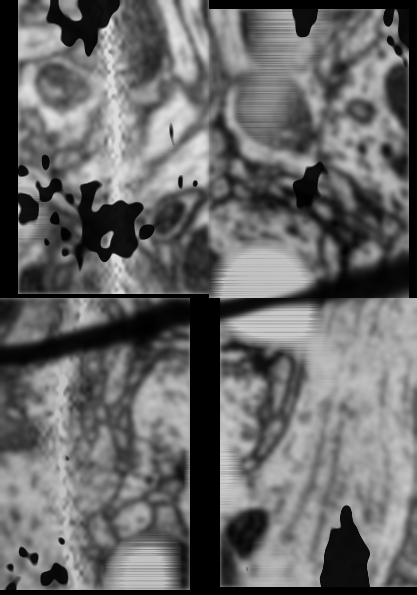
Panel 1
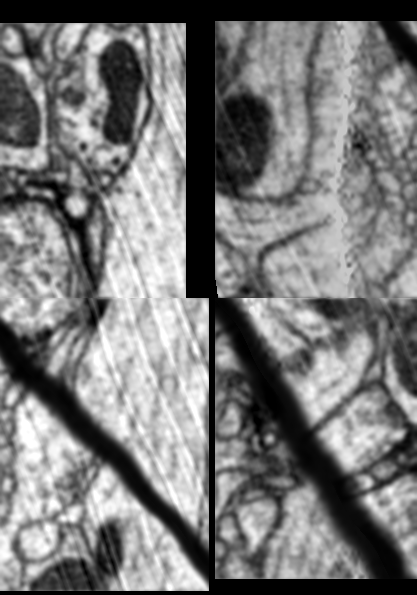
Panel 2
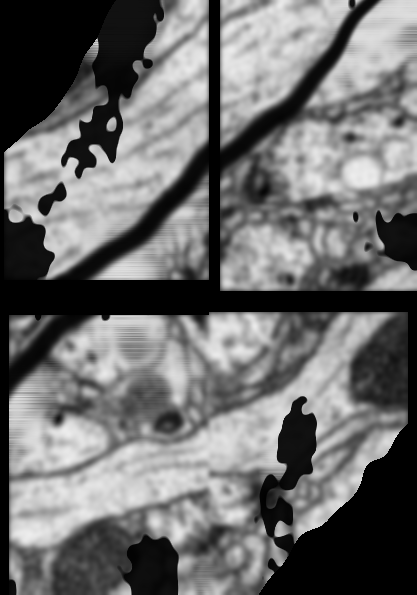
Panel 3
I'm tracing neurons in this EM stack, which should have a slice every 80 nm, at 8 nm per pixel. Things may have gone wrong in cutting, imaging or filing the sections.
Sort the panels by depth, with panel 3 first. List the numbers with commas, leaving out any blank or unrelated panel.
3, 2, 1

